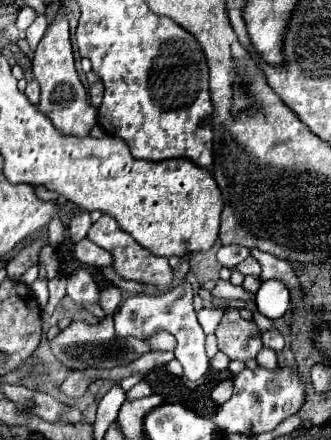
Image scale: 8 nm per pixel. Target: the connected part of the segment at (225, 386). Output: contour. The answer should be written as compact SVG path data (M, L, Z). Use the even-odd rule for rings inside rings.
M223 380L223 382L219 382L219 384L211 390L211 398L215 400L215 404L227 402L227 400L231 398L231 394L233 394L233 384L231 384L231 380Z

